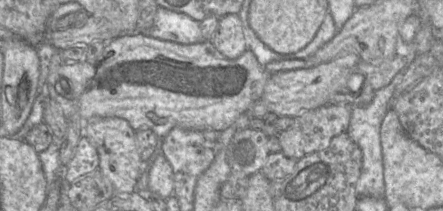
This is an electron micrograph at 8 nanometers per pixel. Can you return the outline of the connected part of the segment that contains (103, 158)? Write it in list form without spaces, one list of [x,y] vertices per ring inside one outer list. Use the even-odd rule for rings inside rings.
[[[119,117],[91,118],[84,121],[84,135],[95,146],[99,156],[98,169],[110,180],[115,194],[130,194],[135,191],[144,162],[140,157],[135,131]]]

